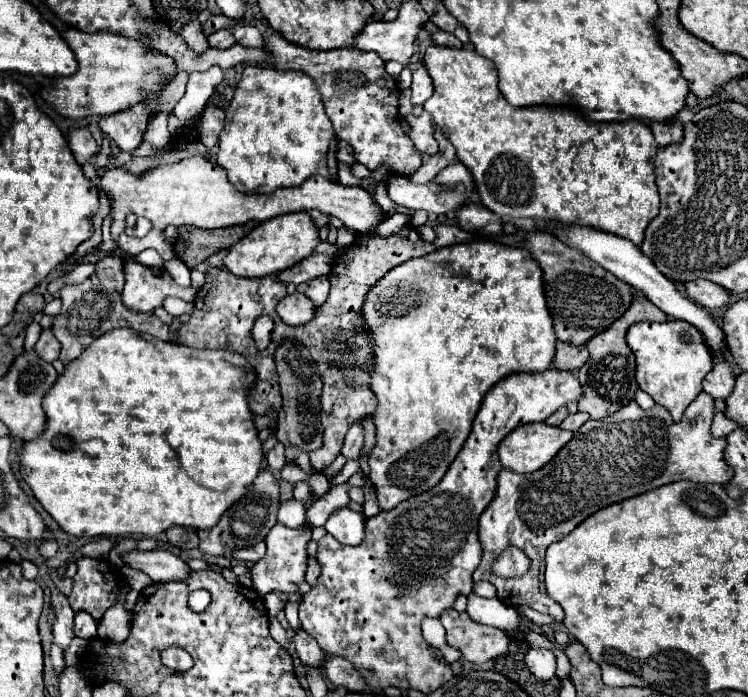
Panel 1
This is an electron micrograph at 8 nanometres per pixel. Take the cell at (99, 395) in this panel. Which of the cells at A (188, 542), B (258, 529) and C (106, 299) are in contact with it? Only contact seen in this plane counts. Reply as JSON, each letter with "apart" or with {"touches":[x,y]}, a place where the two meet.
{"A":{"touches":[180,525]},"B":{"touches":[232,504]},"C":{"touches":[116,328]}}

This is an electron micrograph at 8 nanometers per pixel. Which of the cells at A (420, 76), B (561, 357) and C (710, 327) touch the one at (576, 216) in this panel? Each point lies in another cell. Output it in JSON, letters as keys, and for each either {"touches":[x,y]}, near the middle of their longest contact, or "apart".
{"A":{"touches":[432,82]},"B":"apart","C":{"touches":[600,231]}}

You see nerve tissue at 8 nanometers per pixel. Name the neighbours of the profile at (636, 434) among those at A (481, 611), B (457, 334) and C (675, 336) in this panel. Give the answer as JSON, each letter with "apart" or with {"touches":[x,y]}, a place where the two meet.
{"A":{"touches":[505,603]},"B":"apart","C":{"touches":[684,410]}}

